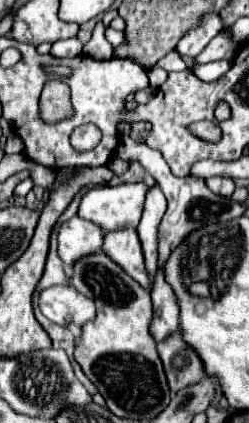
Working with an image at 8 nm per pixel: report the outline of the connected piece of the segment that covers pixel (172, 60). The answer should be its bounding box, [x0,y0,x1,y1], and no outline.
[159,51,187,71]

